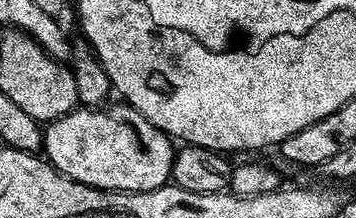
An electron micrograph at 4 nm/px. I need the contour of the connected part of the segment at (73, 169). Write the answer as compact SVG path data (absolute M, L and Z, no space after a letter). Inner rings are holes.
M112 105L97 109L77 108L47 123L42 130L42 150L47 161L59 174L99 190L137 194L169 185L173 139L150 124L150 120L132 106Z

